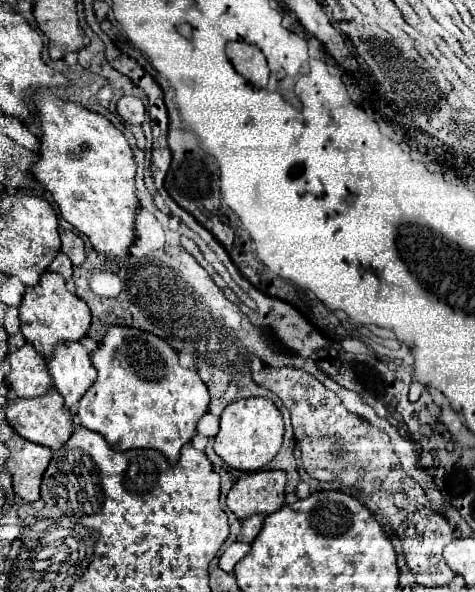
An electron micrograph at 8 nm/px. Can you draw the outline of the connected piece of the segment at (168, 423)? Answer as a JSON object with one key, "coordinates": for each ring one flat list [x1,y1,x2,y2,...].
{"coordinates":[[110,326,90,356,98,378,78,404,80,424,106,438,116,450,154,448,176,462,180,450,196,434,196,422,208,410,208,390,196,370,178,364,178,352,152,332]]}

